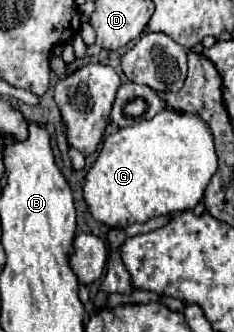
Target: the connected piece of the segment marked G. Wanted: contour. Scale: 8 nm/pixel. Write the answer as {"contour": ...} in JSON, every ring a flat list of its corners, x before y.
{"contour":[[165,109,153,119,119,129,103,141,101,153,85,179,85,201,91,215,107,227,129,227,167,213,193,209,217,171,209,125,197,115]]}

